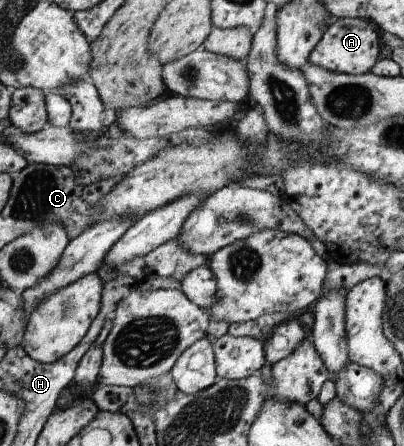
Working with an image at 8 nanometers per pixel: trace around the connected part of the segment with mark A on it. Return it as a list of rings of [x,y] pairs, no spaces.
[[[341,18],[331,25],[325,32],[317,48],[313,50],[310,64],[317,64],[321,68],[333,70],[333,72],[345,72],[345,74],[367,74],[379,61],[381,54],[382,33],[377,26],[364,18]]]

